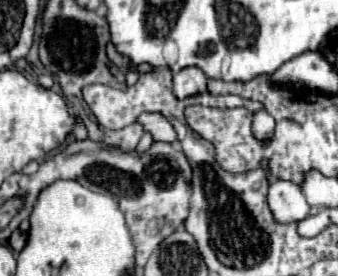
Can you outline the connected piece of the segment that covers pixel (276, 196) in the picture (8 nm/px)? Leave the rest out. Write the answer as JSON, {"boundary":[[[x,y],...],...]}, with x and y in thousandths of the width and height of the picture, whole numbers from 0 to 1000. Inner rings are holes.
{"boundary":[[[846,652],[799,659],[793,739],[822,804],[888,804],[917,768],[917,746],[911,746],[888,674],[846,659]]]}

